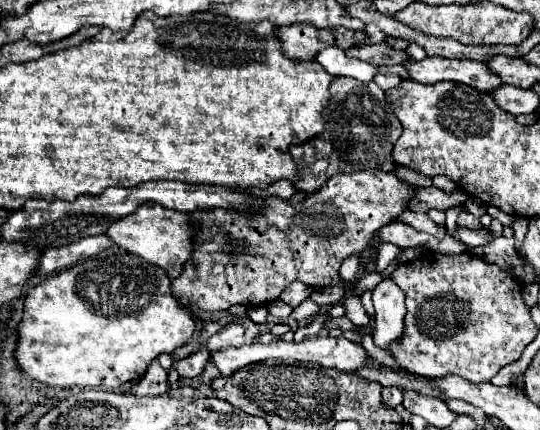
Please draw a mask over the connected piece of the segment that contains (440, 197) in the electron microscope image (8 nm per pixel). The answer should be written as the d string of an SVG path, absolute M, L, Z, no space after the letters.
M431 186L431 188L417 188L417 194L415 198L409 202L409 210L413 212L427 212L431 208L437 208L437 210L449 210L449 208L455 208L459 204L463 204L469 196L463 192L463 190L455 190L451 194Z

